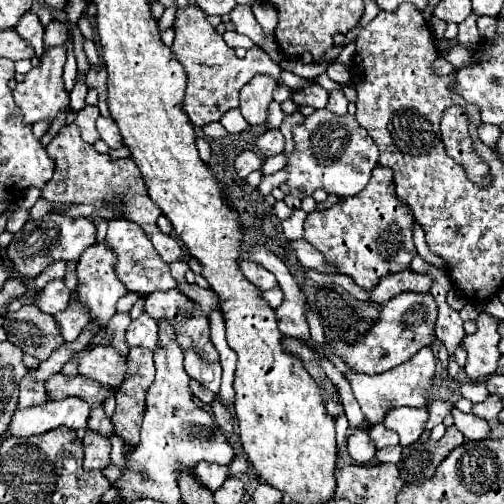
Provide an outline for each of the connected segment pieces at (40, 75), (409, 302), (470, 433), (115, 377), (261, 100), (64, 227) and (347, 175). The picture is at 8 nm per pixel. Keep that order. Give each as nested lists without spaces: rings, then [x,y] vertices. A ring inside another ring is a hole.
[[[59,45],[59,47],[47,47],[45,53],[39,57],[39,65],[33,67],[27,75],[25,81],[17,83],[13,97],[17,107],[23,113],[23,123],[25,125],[33,125],[37,121],[47,119],[49,123],[53,123],[59,115],[69,115],[71,107],[69,107],[69,93],[65,89],[63,83],[63,65],[67,61],[67,45]]]
[[[401,293],[381,307],[379,319],[373,321],[371,329],[361,339],[357,339],[355,343],[329,341],[327,347],[337,357],[341,357],[345,365],[353,365],[355,373],[379,375],[409,361],[421,349],[421,345],[429,341],[429,329],[433,329],[435,321],[437,321],[437,303],[431,293],[427,295]]]
[[[451,405],[451,417],[453,425],[463,433],[467,441],[485,439],[491,435],[491,425],[483,417],[477,417],[473,413],[461,413],[455,405]]]
[[[107,345],[85,347],[73,353],[71,359],[77,363],[81,375],[93,377],[101,385],[113,387],[121,385],[121,377],[125,375],[125,359],[121,359],[121,355],[113,347]]]
[[[257,75],[241,89],[241,113],[249,125],[261,125],[267,119],[269,103],[273,101],[273,91],[277,81],[273,77]]]
[[[47,213],[45,217],[37,219],[37,221],[27,221],[23,225],[23,229],[19,233],[13,235],[13,241],[7,247],[7,259],[11,261],[15,273],[27,281],[27,279],[35,279],[41,271],[43,271],[43,261],[47,259],[49,263],[53,261],[79,261],[81,253],[95,243],[95,223],[79,217],[79,219],[71,219],[65,215],[57,215],[57,213]]]
[[[329,109],[315,111],[303,125],[293,127],[295,151],[289,157],[287,185],[291,195],[303,199],[313,195],[315,189],[325,189],[329,195],[357,195],[369,181],[373,167],[377,165],[377,145],[369,133],[351,115],[333,115]]]

